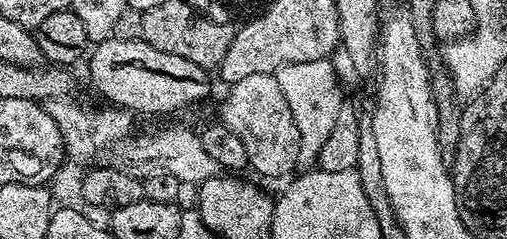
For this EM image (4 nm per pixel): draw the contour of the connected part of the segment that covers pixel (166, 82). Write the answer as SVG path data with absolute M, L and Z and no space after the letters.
M114 37L96 44L97 52L89 63L89 75L99 94L110 104L141 115L169 115L192 103L201 103L209 95L210 72L187 57L175 57L155 49L140 37Z

